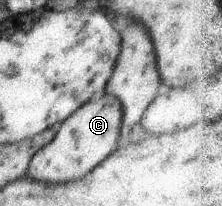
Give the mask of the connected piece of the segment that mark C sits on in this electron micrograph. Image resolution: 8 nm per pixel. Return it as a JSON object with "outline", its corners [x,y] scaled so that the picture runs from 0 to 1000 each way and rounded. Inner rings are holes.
{"outline":[[[459,456],[450,471],[392,490],[324,568],[288,578],[270,626],[252,626],[252,665],[216,714],[189,714],[135,782],[126,850],[144,869],[279,888],[360,869],[450,782],[468,782],[505,733],[523,733],[541,675],[541,607],[554,592],[554,519],[514,461]]]}

